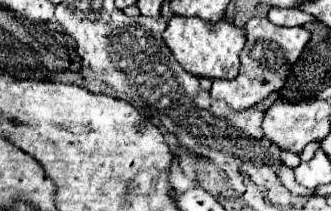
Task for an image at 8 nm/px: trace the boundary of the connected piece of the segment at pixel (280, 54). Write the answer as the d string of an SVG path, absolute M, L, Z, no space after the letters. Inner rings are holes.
M266 17L250 19L246 23L246 45L240 53L240 73L236 79L214 79L210 87L212 99L228 103L228 107L232 107L234 111L248 109L254 103L262 101L284 85L290 65L296 63L308 39L310 33L304 27L276 27Z

